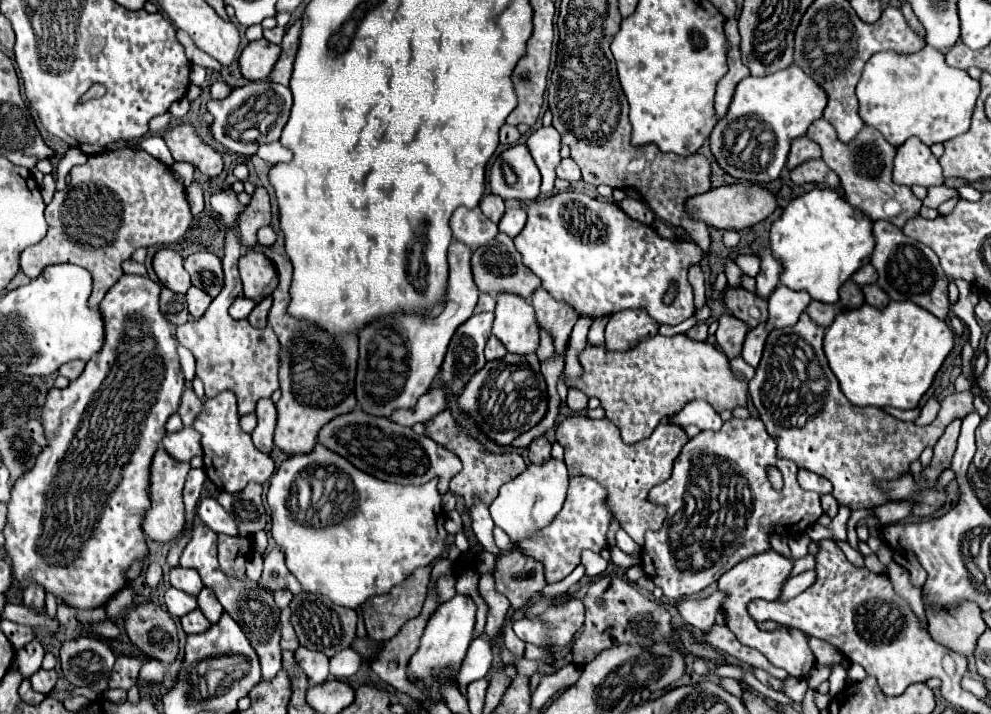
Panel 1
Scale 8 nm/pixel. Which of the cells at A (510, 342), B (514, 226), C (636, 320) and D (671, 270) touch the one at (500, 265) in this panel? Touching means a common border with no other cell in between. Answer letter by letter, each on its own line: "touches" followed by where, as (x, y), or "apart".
A: touches (513, 293)
B: touches (506, 234)
C: apart
D: touches (526, 265)

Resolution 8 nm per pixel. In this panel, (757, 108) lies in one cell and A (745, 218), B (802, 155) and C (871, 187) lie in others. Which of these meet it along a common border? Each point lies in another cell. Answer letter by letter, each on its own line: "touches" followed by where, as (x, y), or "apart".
A: touches (749, 181)
B: touches (789, 150)
C: touches (811, 123)

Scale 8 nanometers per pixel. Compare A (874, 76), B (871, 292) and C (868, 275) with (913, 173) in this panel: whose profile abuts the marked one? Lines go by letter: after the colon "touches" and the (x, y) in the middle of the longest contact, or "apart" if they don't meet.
A: touches (917, 138)
B: apart
C: apart

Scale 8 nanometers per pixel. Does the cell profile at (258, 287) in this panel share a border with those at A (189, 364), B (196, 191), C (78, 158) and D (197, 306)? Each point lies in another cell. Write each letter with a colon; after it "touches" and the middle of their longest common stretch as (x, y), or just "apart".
A: apart
B: apart
C: apart
D: apart

